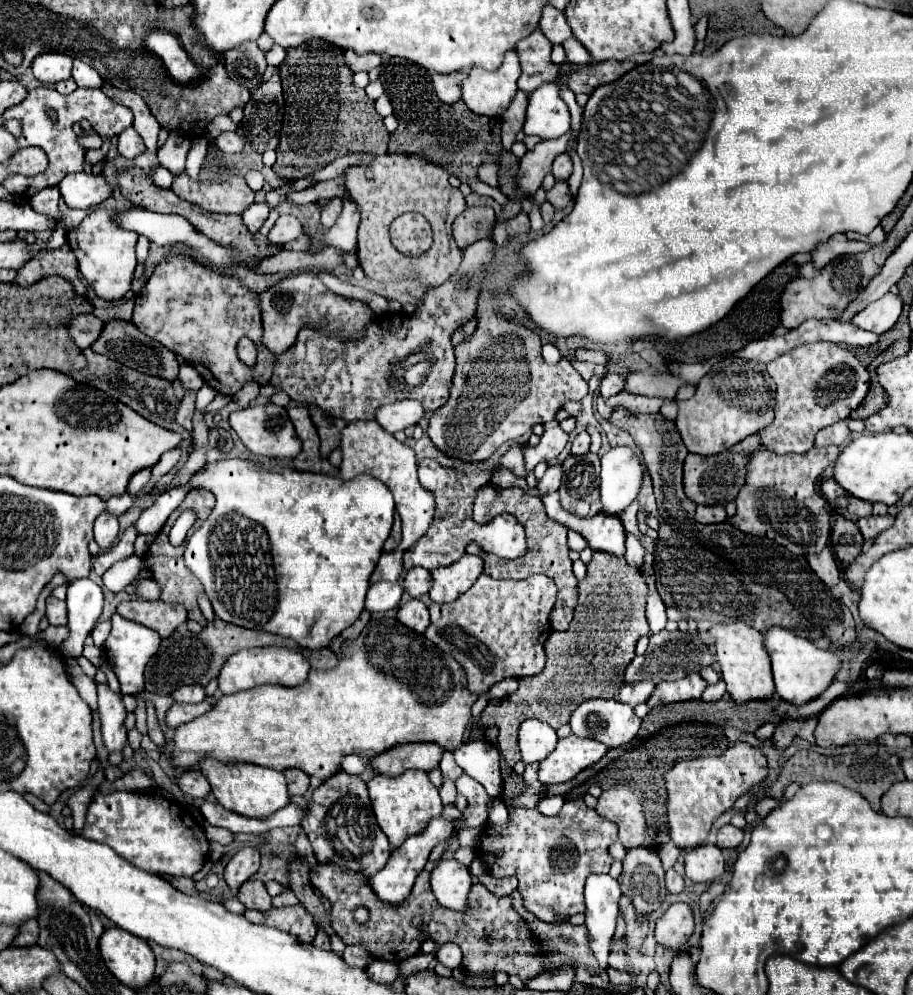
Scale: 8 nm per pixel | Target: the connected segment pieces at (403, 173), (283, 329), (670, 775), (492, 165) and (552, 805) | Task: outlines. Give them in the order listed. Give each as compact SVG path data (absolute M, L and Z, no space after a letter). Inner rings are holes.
M382 154L376 156L374 162L364 162L348 168L346 176L348 176L346 192L362 208L356 254L360 254L358 256L360 266L368 278L380 282L386 282L390 278L392 280L416 278L422 286L440 286L458 270L462 252L458 250L452 238L452 222L458 214L466 210L466 200L460 190L450 186L448 172L442 166L432 164L416 154ZM368 168L374 174L372 180L364 176L364 170ZM404 212L420 212L432 224L434 244L426 254L418 258L408 258L390 244L388 236L390 222Z
M302 272L298 276L288 276L280 280L276 286L260 294L260 308L262 308L262 324L264 324L264 346L272 354L282 354L286 352L298 336L298 330L306 324L310 326L326 326L328 330L338 328L337 334L346 338L357 337L364 330L364 326L372 320L372 310L358 302L358 300L348 300L342 298L329 290L320 282L320 278L314 272Z
M736 742L722 756L696 758L676 762L666 772L666 788L668 788L668 806L666 806L666 826L670 838L680 848L692 848L704 844L712 822L724 812L732 810L734 802L746 794L752 786L762 782L768 774L766 758L758 748L750 744Z
M490 157L484 164L482 164L477 172L478 179L493 187L498 188L498 175L496 167L496 159Z
M546 796L546 798L542 798L542 800L538 802L536 810L538 810L540 814L544 814L544 816L554 816L554 814L560 812L562 804L564 804L564 796Z

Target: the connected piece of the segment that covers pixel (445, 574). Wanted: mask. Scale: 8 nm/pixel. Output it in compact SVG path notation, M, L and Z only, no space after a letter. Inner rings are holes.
M464 554L452 566L432 570L432 580L434 580L434 586L430 590L432 602L440 604L454 602L476 582L476 578L482 574L482 566L484 562L480 556Z

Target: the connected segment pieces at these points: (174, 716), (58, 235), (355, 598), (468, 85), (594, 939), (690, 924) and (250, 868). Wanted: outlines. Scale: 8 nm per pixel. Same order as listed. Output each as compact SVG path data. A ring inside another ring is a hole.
M206 698L200 704L174 704L166 714L166 724L172 728L178 728L180 724L192 722L194 718L210 712L214 708L214 698Z
M58 222L58 226L52 230L52 236L48 238L48 242L46 242L46 246L42 250L56 250L56 248L60 248L64 244L66 244L66 226Z
M240 458L218 460L218 462L206 464L200 472L194 474L190 484L192 484L192 488L206 488L216 496L216 506L214 506L212 514L188 538L186 552L184 552L186 566L202 582L202 586L212 602L212 610L214 610L216 618L220 618L228 624L250 628L250 630L264 630L264 632L272 632L272 634L282 634L282 636L292 638L294 642L298 642L304 648L310 648L310 650L328 648L330 642L338 634L342 634L342 630L346 630L348 626L352 626L356 622L356 618L364 610L364 596L366 596L366 590L370 586L368 578L376 568L376 562L382 554L382 546L384 546L384 542L390 534L390 528L392 528L394 500L392 500L392 494L390 494L386 484L382 484L380 480L376 480L370 474L362 474L362 476L356 476L354 480L344 482L342 478L334 478L334 476L326 476L326 474L312 474L312 472L298 472L298 470L276 472L276 470L268 470L264 464L258 464L252 460L240 460Z
M506 54L504 64L488 72L482 66L472 66L462 82L462 100L474 114L502 116L516 94L516 80L520 76L518 54Z
M592 874L586 880L586 934L590 948L602 970L608 968L610 942L616 928L618 900L622 896L618 882L608 874Z
M672 904L666 914L658 920L654 938L658 944L662 944L668 950L674 950L676 954L690 954L688 938L694 934L694 918L688 904Z
M246 846L242 850L238 850L230 862L224 868L224 880L230 886L232 894L238 892L238 888L252 876L256 874L260 868L260 852L252 846Z

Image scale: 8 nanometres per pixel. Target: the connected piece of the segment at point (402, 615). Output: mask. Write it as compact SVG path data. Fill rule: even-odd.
M410 600L410 602L406 602L406 604L400 606L398 620L404 626L412 628L414 632L420 632L422 634L428 628L428 624L430 624L428 608L426 608L426 604L422 600Z

